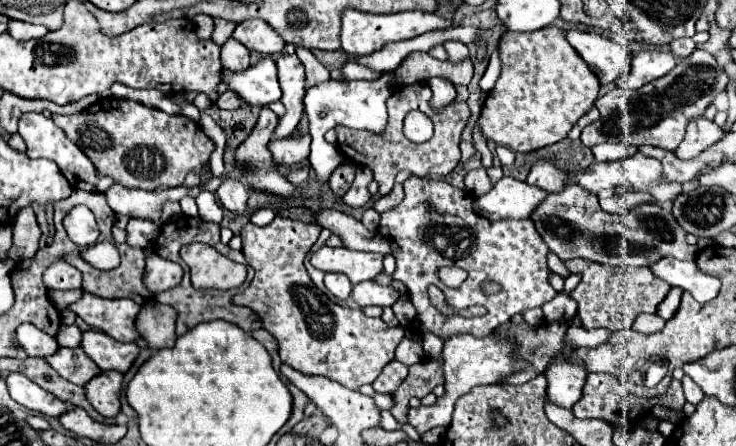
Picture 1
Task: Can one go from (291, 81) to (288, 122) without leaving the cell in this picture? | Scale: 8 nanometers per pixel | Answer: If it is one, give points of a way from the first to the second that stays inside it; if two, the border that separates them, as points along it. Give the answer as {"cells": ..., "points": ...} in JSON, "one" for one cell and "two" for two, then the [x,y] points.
{"cells":"one","points":[[294,102]]}

